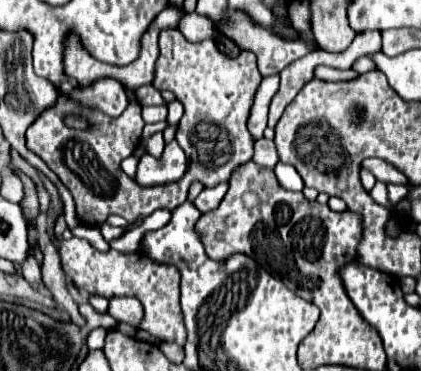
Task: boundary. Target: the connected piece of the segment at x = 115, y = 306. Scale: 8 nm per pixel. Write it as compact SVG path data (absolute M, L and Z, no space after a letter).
M111 298L109 300L109 314L117 322L127 322L133 328L139 328L143 320L143 308L137 298Z

